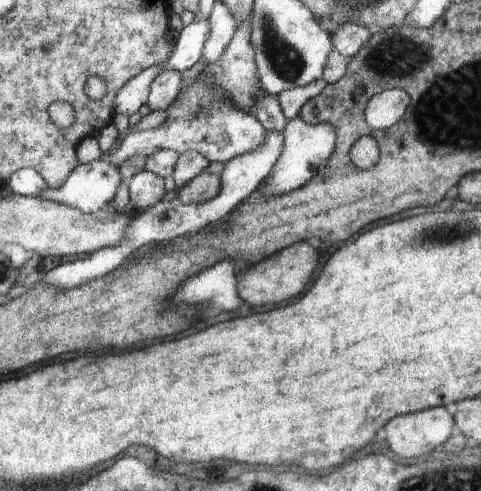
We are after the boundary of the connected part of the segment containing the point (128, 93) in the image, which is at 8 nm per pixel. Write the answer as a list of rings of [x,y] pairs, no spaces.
[[[165,63],[146,68],[139,76],[125,84],[114,102],[114,114],[135,114],[148,102],[151,87]]]

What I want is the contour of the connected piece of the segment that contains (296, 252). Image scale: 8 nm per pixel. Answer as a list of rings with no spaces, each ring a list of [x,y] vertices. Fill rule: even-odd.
[[[307,242],[291,244],[283,250],[279,250],[277,258],[269,256],[269,258],[264,258],[263,262],[259,261],[259,264],[243,270],[243,276],[237,280],[236,291],[239,292],[239,298],[251,306],[275,304],[275,302],[279,304],[283,300],[289,300],[289,298],[295,298],[301,294],[301,290],[309,282],[315,266],[317,266],[317,252]]]

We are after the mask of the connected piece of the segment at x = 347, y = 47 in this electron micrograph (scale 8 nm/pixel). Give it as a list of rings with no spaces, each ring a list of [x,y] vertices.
[[[343,23],[330,34],[330,41],[333,49],[350,59],[370,39],[371,34],[371,29],[361,25]]]

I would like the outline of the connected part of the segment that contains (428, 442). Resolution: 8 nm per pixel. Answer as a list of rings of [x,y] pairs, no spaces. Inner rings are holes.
[[[433,407],[389,420],[385,424],[385,440],[397,456],[431,456],[452,435],[454,428],[452,416],[445,407]]]

